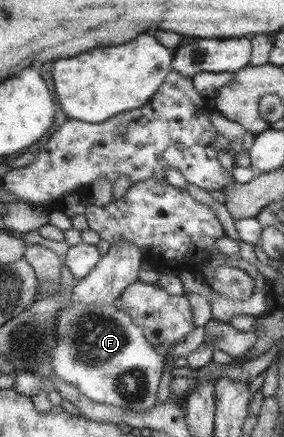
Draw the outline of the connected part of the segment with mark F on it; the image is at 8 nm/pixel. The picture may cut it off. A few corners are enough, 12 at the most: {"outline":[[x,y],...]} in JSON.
{"outline":[[116,304],[57,314],[53,371],[147,412],[169,360]]}

